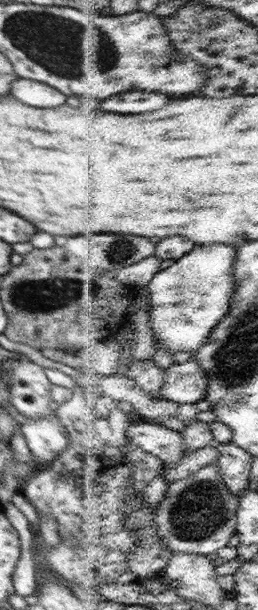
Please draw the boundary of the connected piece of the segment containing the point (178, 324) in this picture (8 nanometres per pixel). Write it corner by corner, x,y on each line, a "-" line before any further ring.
203,245
203,247
196,247
189,255
181,258
176,261
172,266
169,266
165,270
161,270
154,278
153,281
148,285
148,289
150,290
150,298
151,298
151,315
152,315
152,327
151,329
154,332
155,342
157,347
161,347
161,349
169,349
171,353
185,353
185,351
189,351
189,353
199,353
203,349
203,346
206,346
207,343
210,342
211,335
221,326
223,323
223,319
231,313
231,305
233,305
235,299
237,299
237,291
239,291
239,282
237,279
237,262
239,259
239,251
237,251
237,247
233,247
233,245

